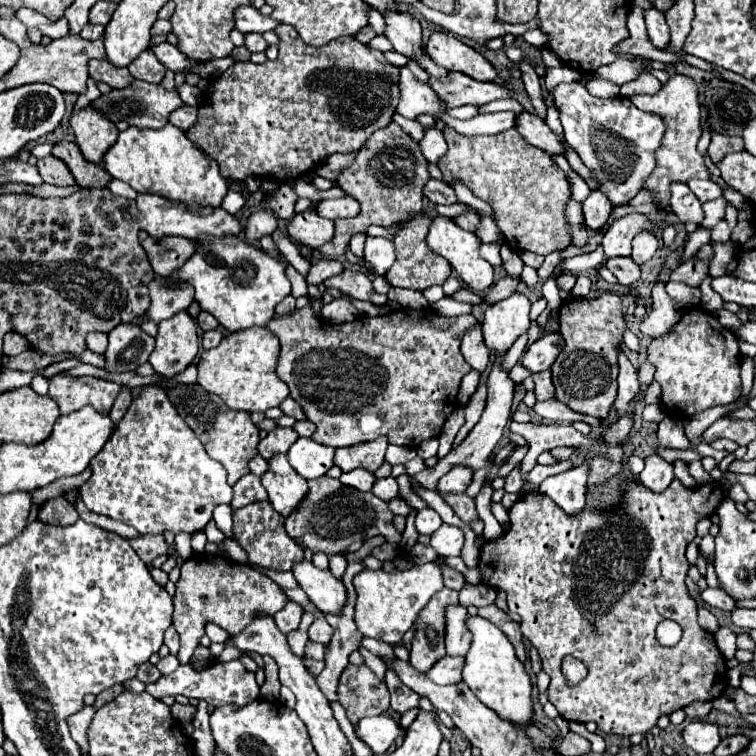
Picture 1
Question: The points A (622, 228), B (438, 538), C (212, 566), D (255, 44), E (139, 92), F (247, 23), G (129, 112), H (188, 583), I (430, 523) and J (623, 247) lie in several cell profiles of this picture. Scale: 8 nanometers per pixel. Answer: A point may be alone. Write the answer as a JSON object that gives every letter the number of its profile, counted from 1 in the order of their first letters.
{"A":1,"B":2,"C":3,"D":4,"E":5,"F":6,"G":5,"H":3,"I":7,"J":1}

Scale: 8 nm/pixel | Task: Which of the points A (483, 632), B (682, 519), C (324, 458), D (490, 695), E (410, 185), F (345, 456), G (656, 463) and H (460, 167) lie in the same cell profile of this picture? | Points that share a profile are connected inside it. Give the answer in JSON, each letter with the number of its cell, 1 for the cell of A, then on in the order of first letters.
{"A":1,"B":2,"C":3,"D":1,"E":4,"F":5,"G":6,"H":7}

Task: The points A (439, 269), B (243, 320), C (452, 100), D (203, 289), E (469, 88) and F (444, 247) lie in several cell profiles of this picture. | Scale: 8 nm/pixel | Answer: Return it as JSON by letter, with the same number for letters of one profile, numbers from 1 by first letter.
{"A":1,"B":2,"C":3,"D":2,"E":3,"F":4}

